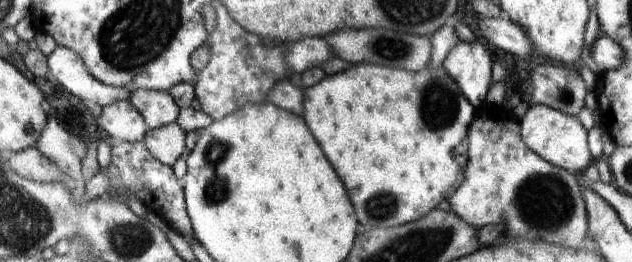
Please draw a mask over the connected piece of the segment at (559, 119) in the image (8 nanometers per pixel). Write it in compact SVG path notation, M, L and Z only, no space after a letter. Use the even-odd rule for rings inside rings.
M530 104L518 123L520 137L525 146L559 168L566 171L583 170L593 159L588 147L588 132L575 117L544 104Z

